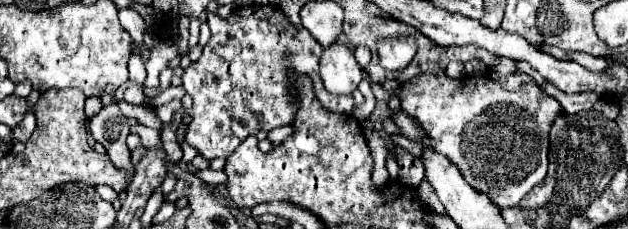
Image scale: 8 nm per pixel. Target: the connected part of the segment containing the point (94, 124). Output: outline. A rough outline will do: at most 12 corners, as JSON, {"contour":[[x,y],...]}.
{"contour":[[118,105],[90,119],[92,137],[128,177],[134,175],[126,137],[130,125]]}

